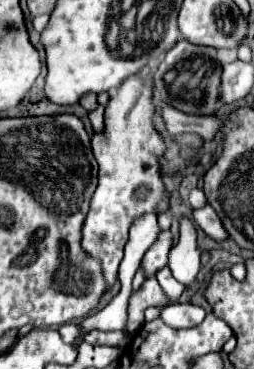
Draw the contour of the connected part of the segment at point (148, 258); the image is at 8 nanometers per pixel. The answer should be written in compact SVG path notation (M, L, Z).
M163 231L159 235L159 239L155 241L155 245L145 253L145 257L141 259L141 267L145 271L145 277L153 277L159 269L163 269L167 265L167 253L171 249L173 241L171 241L171 233Z

